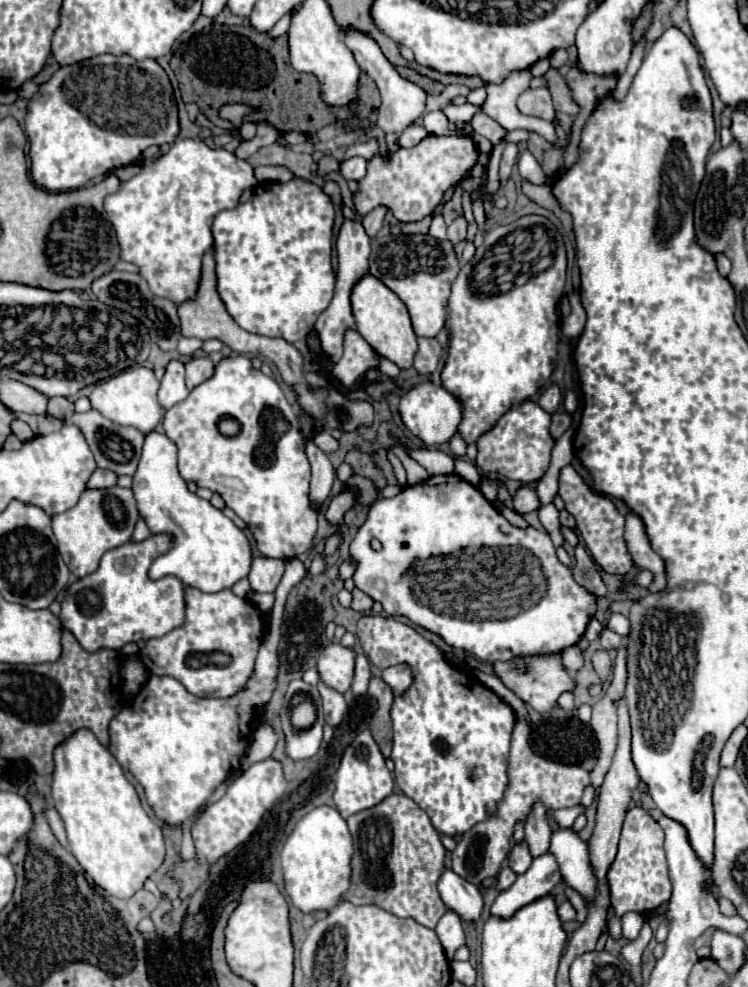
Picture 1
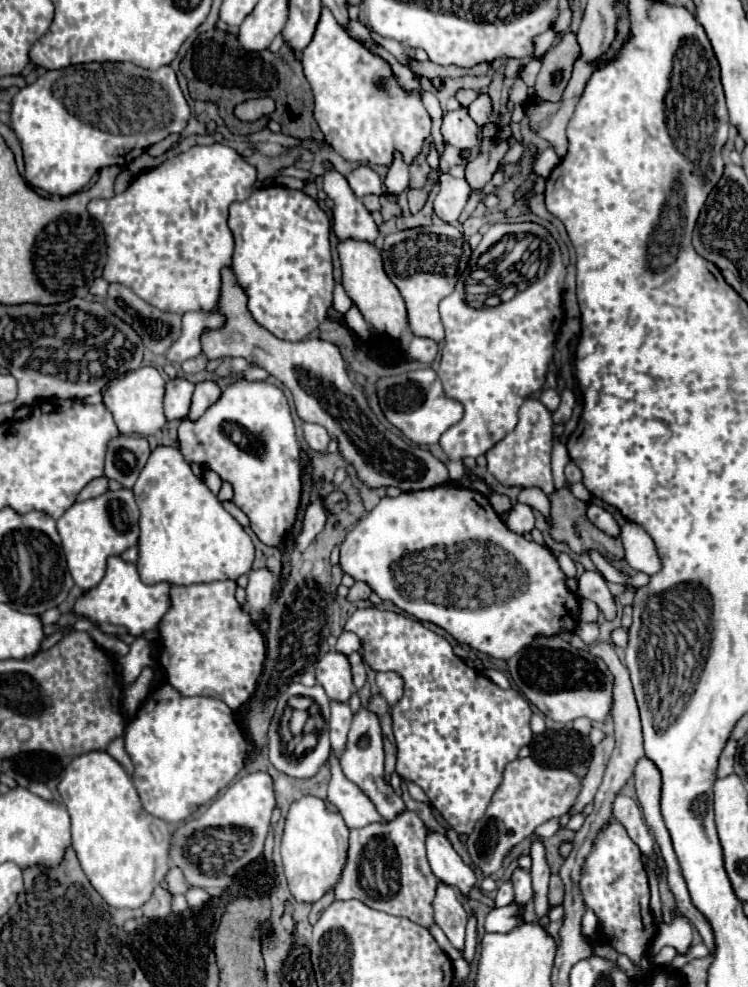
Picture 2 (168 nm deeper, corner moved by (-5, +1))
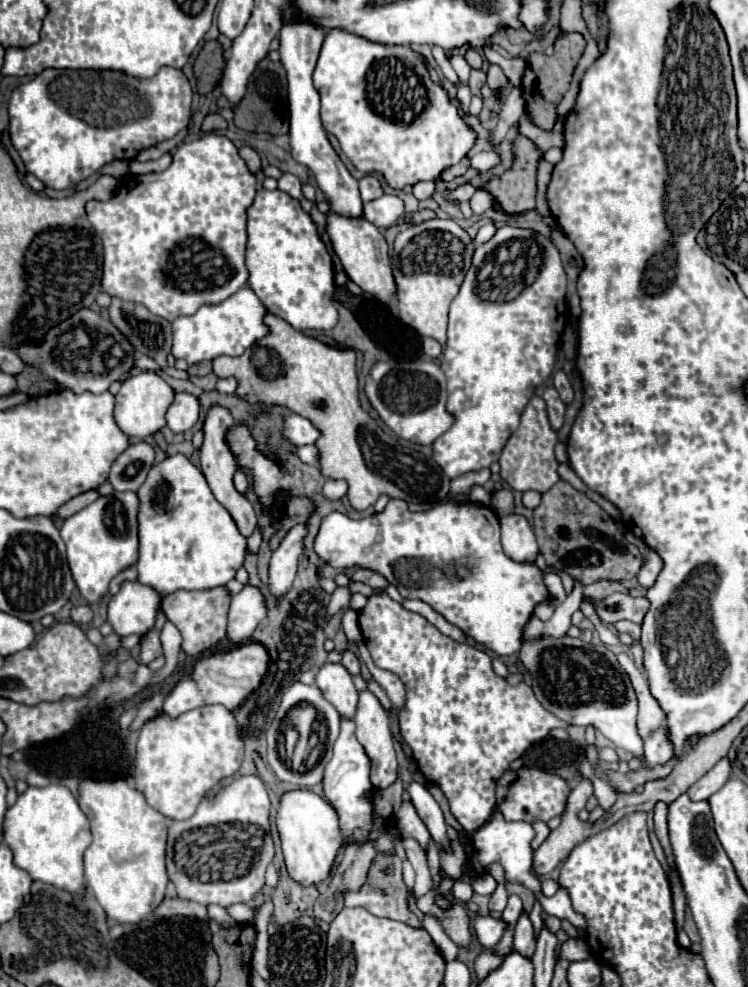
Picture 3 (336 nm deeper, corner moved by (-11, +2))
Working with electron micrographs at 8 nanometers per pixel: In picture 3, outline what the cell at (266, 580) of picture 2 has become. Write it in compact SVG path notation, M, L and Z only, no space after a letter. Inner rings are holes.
M245 586L239 594L235 594L235 598L231 598L227 616L227 640L231 644L247 642L261 618L265 618L265 598L257 588Z

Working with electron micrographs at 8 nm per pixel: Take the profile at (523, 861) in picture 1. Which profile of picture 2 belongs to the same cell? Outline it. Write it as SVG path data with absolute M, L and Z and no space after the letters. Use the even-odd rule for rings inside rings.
M517 867L513 871L511 881L513 881L513 889L515 889L515 899L519 903L527 903L527 901L533 899L533 887L531 887L531 875L529 875L529 871Z

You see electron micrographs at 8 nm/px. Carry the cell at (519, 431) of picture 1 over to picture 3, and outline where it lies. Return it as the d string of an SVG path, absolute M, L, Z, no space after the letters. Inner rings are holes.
M533 396L521 414L519 428L511 434L509 442L501 452L501 458L499 458L501 478L513 490L519 490L519 492L527 492L527 490L537 490L541 494L547 492L553 484L559 482L559 474L557 474L559 464L553 456L555 444L557 444L557 432L551 430L545 402L541 396Z

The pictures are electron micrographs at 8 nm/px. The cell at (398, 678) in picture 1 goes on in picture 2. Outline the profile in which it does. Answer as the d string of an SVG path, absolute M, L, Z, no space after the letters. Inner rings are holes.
M393 671L377 673L377 685L389 705L395 705L403 695L403 679L401 679L401 675L397 675Z

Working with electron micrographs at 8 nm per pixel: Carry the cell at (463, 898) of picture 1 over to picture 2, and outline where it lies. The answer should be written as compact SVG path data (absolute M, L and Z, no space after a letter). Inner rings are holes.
M433 831L427 835L427 859L435 877L445 885L457 887L461 895L467 895L475 887L475 871L463 863L445 835Z

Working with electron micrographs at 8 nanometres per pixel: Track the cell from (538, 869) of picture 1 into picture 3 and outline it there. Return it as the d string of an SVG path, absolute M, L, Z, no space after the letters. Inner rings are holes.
M477 916L473 922L473 930L475 930L475 938L479 940L479 944L483 948L491 948L503 936L505 922L491 918L491 916Z

